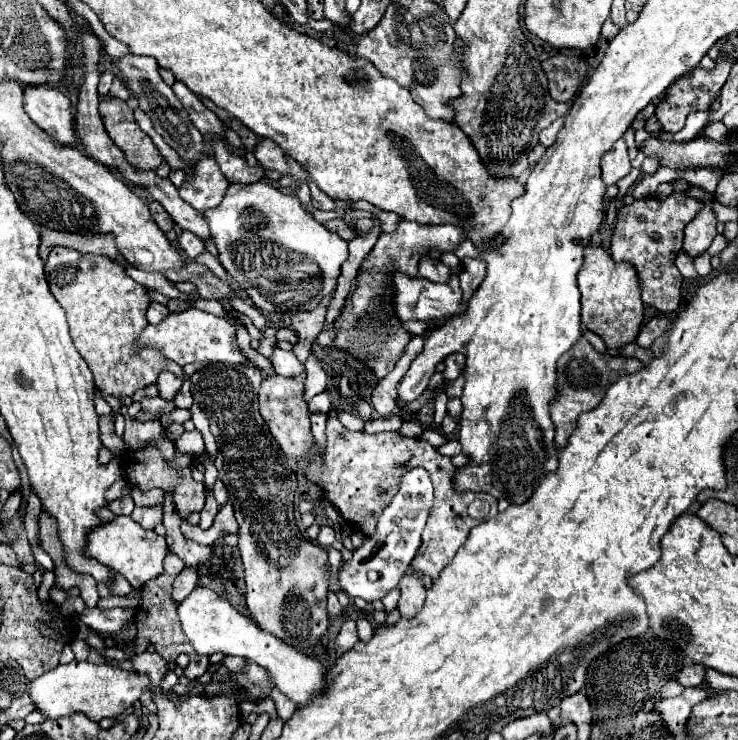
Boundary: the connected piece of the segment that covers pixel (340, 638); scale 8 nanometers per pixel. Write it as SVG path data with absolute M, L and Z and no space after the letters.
M346 618L338 636L336 636L336 654L342 656L344 652L348 652L354 644L358 642L358 632L356 632L356 622Z

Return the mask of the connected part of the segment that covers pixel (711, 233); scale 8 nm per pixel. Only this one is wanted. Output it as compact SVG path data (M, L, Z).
M688 186L684 190L684 194L688 194L690 198L696 198L698 202L702 202L702 208L698 210L696 218L686 226L684 230L684 252L692 258L704 254L708 250L708 246L712 244L712 240L716 238L716 216L712 212L712 202L714 196L710 192L706 192L700 186Z

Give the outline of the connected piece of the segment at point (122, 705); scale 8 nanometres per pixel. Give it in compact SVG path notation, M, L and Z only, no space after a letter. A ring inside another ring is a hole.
M70 662L60 664L54 670L42 674L36 678L30 688L30 698L36 704L36 710L46 714L50 720L68 716L74 712L84 712L90 720L102 720L102 718L118 718L126 708L130 708L142 692L152 694L152 684L148 676L136 672L136 670L122 670L112 668L106 664L90 664L90 662Z

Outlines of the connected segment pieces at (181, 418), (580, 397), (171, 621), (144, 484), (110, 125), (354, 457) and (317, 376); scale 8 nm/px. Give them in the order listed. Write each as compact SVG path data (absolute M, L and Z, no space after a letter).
M172 408L172 411L162 415L160 422L163 428L167 428L172 423L184 424L184 422L186 422L186 420L190 420L190 418L192 418L190 410L182 410L182 408Z
M584 336L566 354L562 354L558 360L560 396L550 406L550 416L554 422L554 430L556 430L556 438L554 438L556 446L564 448L568 444L568 438L572 436L572 432L576 428L578 416L582 412L590 412L592 408L596 408L600 404L600 400L604 398L602 392L606 392L610 388L610 384L614 384L622 374L632 374L632 372L638 372L640 368L644 368L644 364L636 358L610 356L610 354L596 352Z
M168 554L166 560L164 560L164 572L158 578L154 578L148 584L142 586L142 590L140 590L142 600L140 600L138 608L136 608L136 628L138 628L138 632L136 632L136 638L132 642L132 652L142 654L148 644L154 644L156 652L160 656L164 656L166 662L172 662L172 660L176 660L176 656L180 652L186 652L190 656L190 662L188 662L188 670L184 670L184 674L188 678L198 678L198 676L202 676L206 672L210 660L208 660L208 656L200 656L200 654L194 652L192 644L190 644L190 640L186 640L186 636L184 636L184 632L180 628L178 616L176 616L178 602L172 600L172 584L174 584L174 578L182 570L184 570L184 562L176 554Z
M152 442L140 450L134 450L128 460L132 462L126 462L124 466L124 472L126 472L126 480L132 488L138 488L140 492L148 492L152 488L159 487L166 492L172 492L172 500L174 500L174 506L178 510L178 514L182 518L188 518L188 514L192 512L200 512L204 508L204 502L206 502L206 496L204 496L204 484L200 482L194 482L192 478L192 462L194 462L196 456L186 456L186 452L174 452L174 458L172 462L164 460L162 452L158 450L158 446Z
M102 96L100 114L108 136L124 152L126 160L134 164L136 170L156 170L162 164L164 158L160 156L150 136L142 132L142 128L134 120L132 108L124 100Z
M328 418L326 434L326 460L322 462L320 454L316 452L310 464L306 466L306 478L316 484L320 484L322 480L330 504L338 508L348 526L362 532L364 536L370 536L376 530L380 512L392 502L392 496L396 496L400 476L408 472L408 468L426 468L430 472L430 480L434 484L434 508L422 532L422 544L418 548L418 554L412 560L412 568L420 574L436 578L442 572L442 568L456 556L458 548L466 542L470 530L478 524L478 520L466 514L468 504L474 498L480 496L490 504L490 516L498 514L498 502L490 494L458 494L452 488L452 476L456 472L456 466L450 462L448 456L438 454L436 448L424 440L404 438L398 432L382 432L374 436L364 432L350 432L338 422L338 418Z
M310 356L306 360L306 372L308 372L308 380L306 380L306 390L304 390L304 400L308 402L310 398L314 398L316 394L324 392L326 388L326 372L322 370L320 362L316 356Z

